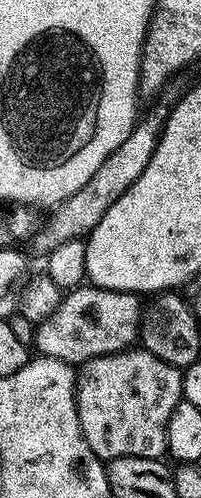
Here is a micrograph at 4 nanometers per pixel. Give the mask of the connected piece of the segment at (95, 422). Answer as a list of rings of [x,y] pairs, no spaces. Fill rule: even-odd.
[[[145,349],[93,357],[78,368],[75,400],[83,439],[89,449],[93,449],[96,457],[104,461],[117,457],[163,459],[167,455],[167,422],[173,409],[177,409],[177,405],[184,402],[183,372]]]

